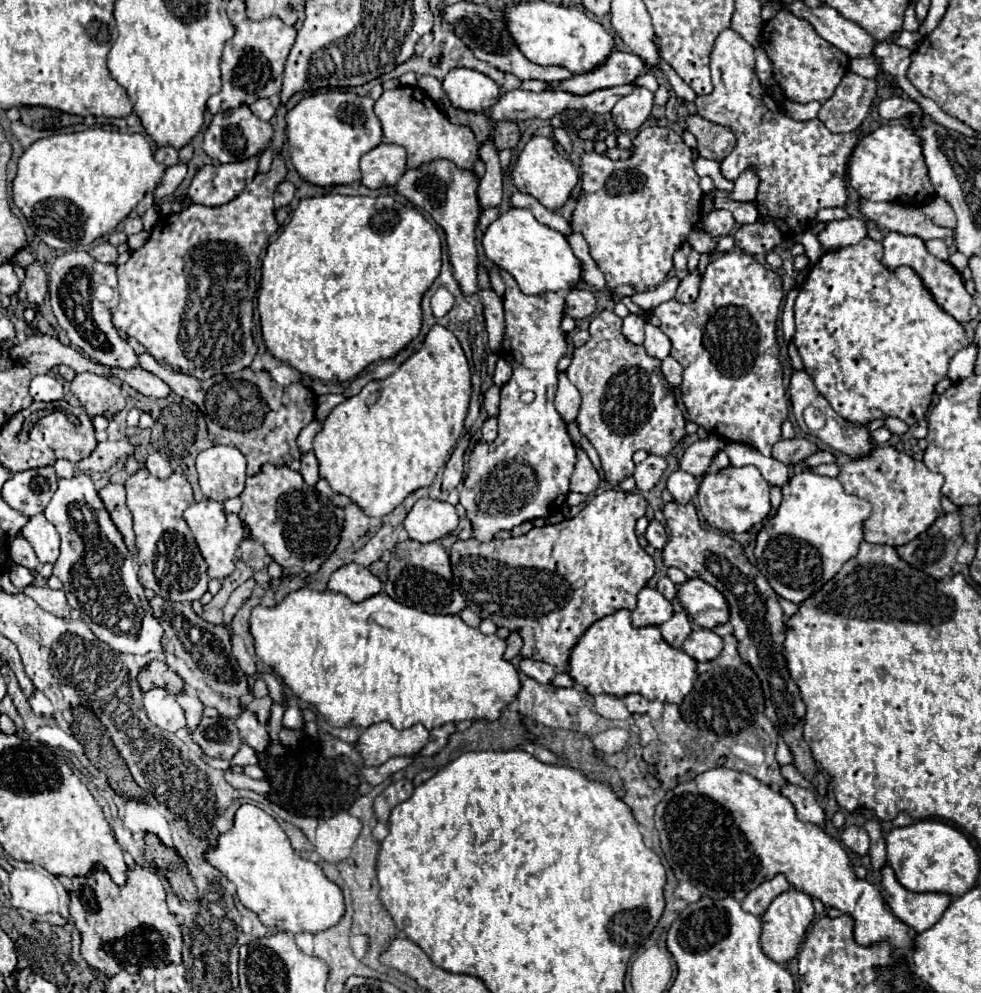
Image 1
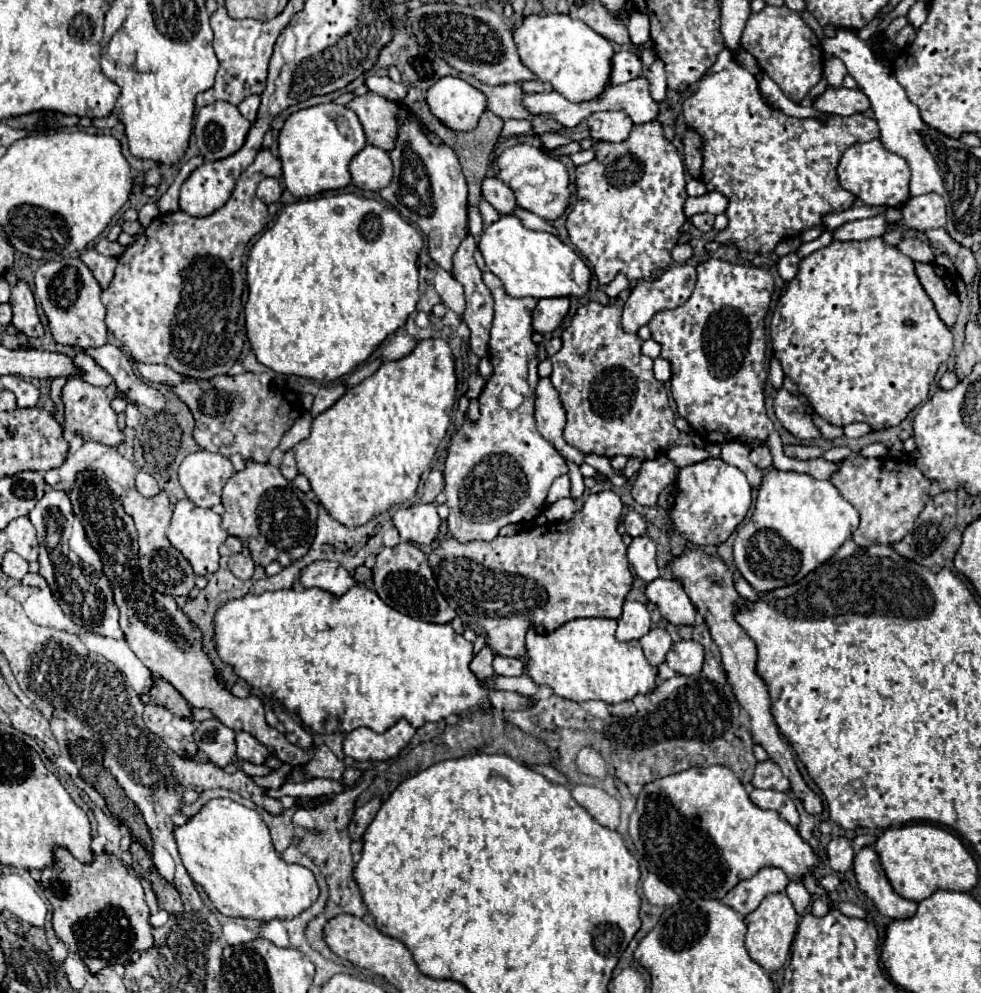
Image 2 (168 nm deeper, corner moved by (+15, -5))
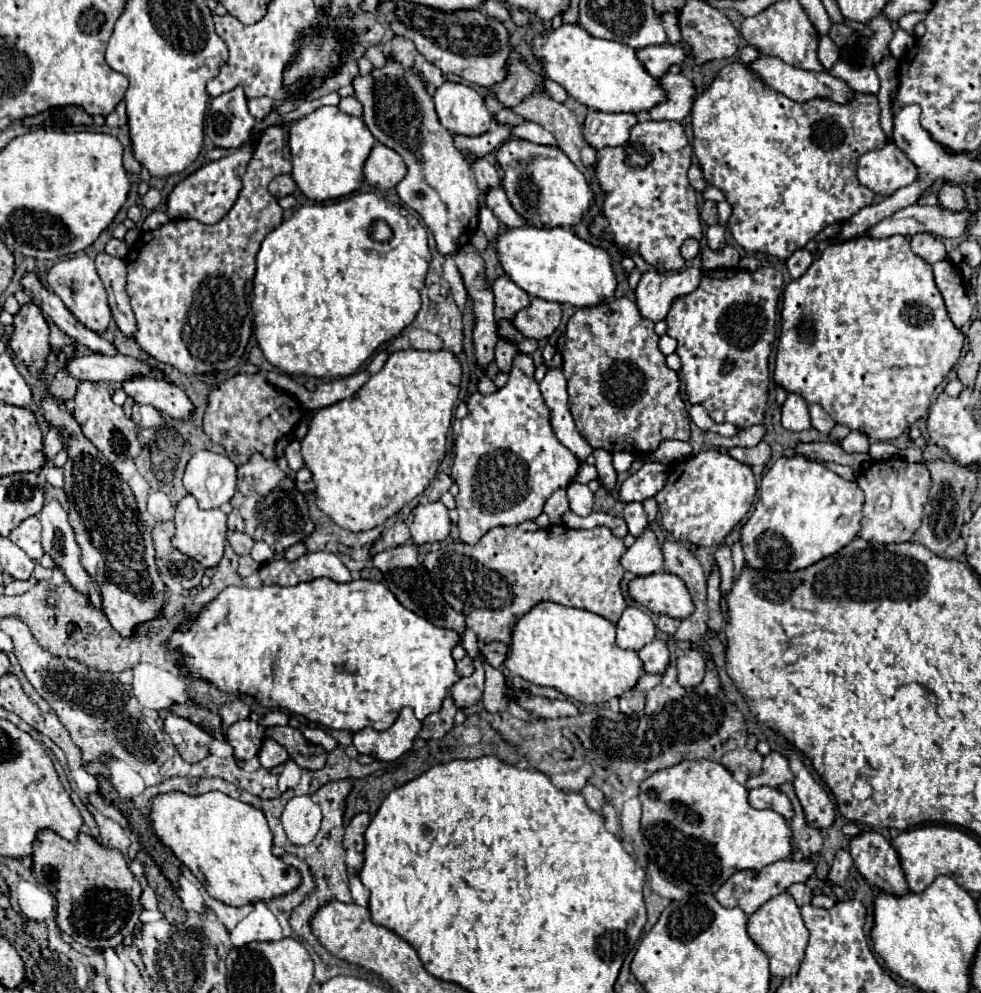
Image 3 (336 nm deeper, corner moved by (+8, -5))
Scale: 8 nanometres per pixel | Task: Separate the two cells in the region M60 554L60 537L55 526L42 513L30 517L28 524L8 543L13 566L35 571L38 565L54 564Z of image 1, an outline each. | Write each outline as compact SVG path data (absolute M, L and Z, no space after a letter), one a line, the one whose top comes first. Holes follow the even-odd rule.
M42 513L30 517L20 535L31 543L40 565L54 564L60 554L60 537Z
M15 535L8 543L8 556L13 566L23 566L31 571L35 571L40 564L31 543L23 535Z

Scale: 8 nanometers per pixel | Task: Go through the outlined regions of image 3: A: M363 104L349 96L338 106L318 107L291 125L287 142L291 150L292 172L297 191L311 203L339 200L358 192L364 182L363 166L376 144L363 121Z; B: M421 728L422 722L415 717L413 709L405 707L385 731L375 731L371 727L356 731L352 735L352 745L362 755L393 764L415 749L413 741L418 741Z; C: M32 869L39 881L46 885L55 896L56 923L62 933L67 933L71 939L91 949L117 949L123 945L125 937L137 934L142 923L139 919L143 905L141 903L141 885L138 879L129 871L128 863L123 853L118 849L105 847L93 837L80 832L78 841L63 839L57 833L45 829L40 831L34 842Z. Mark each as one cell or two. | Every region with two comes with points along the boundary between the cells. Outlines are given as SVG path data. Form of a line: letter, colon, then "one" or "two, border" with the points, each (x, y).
A: two, border (337, 106), (344, 112), (362, 117)
B: one
C: one

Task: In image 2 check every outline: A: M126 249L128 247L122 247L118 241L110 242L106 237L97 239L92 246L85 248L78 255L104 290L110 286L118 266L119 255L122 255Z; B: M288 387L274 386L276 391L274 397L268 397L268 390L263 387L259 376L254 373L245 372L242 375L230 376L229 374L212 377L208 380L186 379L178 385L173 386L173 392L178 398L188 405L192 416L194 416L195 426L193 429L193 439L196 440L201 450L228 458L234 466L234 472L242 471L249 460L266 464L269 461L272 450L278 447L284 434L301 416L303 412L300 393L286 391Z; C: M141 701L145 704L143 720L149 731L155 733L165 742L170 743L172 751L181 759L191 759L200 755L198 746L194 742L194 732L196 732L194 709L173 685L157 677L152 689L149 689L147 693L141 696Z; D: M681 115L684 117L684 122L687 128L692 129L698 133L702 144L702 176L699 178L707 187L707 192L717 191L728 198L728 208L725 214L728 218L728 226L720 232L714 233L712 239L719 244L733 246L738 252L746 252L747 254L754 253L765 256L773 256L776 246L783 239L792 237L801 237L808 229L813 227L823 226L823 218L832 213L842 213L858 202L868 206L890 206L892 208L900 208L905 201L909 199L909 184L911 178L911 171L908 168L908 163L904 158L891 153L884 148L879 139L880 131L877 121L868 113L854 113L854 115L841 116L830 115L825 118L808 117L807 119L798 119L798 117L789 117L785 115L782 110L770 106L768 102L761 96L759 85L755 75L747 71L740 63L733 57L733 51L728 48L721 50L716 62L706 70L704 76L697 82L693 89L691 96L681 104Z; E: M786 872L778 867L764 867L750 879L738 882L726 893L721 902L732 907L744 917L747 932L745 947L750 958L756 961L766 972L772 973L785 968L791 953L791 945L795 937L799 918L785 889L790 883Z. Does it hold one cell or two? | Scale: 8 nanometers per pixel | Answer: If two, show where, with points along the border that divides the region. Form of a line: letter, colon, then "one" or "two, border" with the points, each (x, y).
A: two, border (91, 246), (102, 254), (118, 257)
B: one
C: two, border (145, 704), (164, 706), (177, 716), (193, 721)
D: two, border (878, 138), (852, 144), (841, 155), (836, 167), (839, 184), (851, 192), (858, 201)
E: two, border (784, 892), (768, 894), (754, 910), (743, 916)

